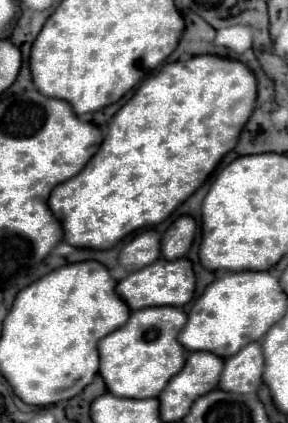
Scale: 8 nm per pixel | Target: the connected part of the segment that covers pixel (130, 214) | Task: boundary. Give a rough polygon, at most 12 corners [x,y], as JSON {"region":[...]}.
{"region":[[241,61],[163,65],[53,189],[75,247],[165,221],[237,145]]}

